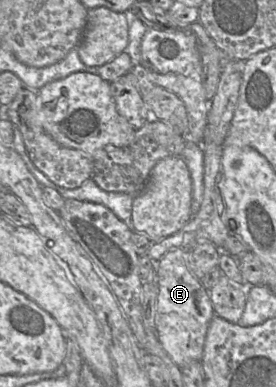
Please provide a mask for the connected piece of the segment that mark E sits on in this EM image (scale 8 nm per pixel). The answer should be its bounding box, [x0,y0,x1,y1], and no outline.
[155,248,215,367]

